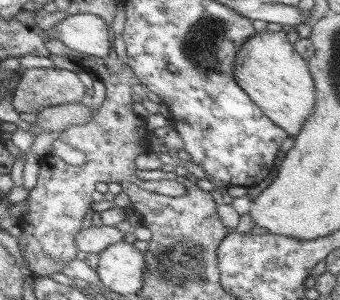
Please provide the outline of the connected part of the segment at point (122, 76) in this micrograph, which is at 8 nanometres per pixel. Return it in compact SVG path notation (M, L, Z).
M52 40L47 41L46 46L51 54L70 57L80 68L99 77L107 91L102 106L93 112L86 124L72 125L57 136L63 143L79 149L87 157L87 162L81 167L71 166L45 156L37 185L22 195L27 200L21 213L25 225L21 225L22 233L17 242L25 250L22 255L28 263L28 269L37 278L63 272L66 265L79 254L75 237L82 231L85 215L94 202L92 195L97 183L138 183L135 158L152 147L149 141L152 133L145 126L145 118L133 112L132 105L137 98L133 95L131 85L139 81L132 69L116 58L115 51L111 51L107 57L97 58L55 45Z

